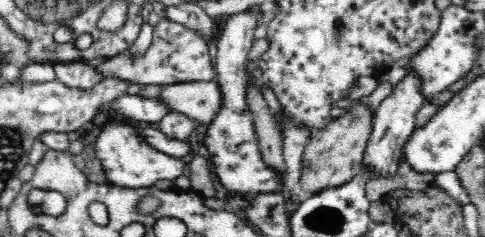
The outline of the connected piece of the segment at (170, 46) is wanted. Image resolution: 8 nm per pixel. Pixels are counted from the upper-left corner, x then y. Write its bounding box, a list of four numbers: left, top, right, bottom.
[89,17,218,86]

